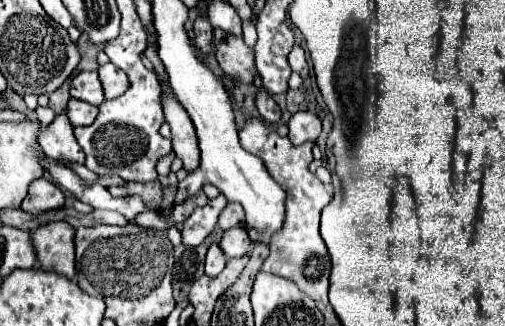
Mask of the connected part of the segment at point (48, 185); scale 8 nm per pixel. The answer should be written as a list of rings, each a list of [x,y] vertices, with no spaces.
[[[39,178],[35,182],[31,182],[29,186],[29,194],[21,204],[21,210],[29,212],[29,214],[41,214],[47,210],[55,210],[61,208],[65,204],[65,194],[61,192],[61,188],[53,186],[53,182]]]

